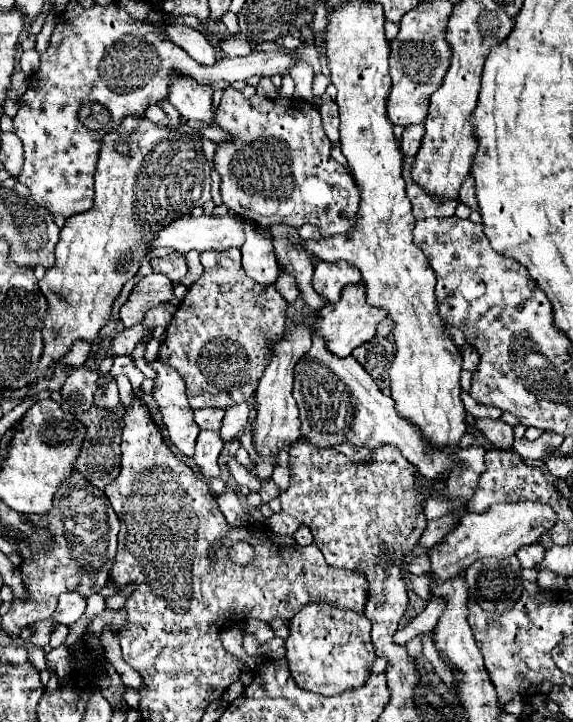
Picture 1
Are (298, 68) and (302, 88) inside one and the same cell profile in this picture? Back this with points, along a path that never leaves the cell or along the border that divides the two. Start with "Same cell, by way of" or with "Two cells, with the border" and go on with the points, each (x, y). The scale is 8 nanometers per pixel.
Same cell, by way of (300, 78)

